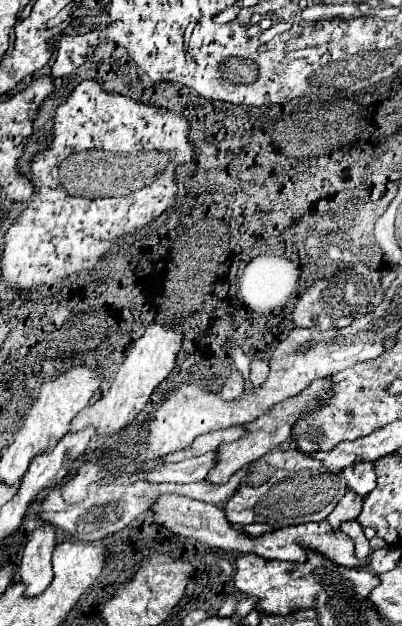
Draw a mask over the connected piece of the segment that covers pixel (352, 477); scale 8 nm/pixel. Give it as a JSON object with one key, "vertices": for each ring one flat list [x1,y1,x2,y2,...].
{"vertices":[[371,462,355,464,343,470,343,474,347,480,347,488,359,496,367,496,375,488,375,470]]}

